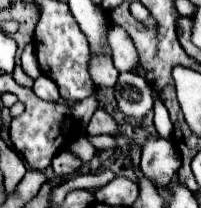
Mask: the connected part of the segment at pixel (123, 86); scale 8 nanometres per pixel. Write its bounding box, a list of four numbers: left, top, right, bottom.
[114,72,154,118]

